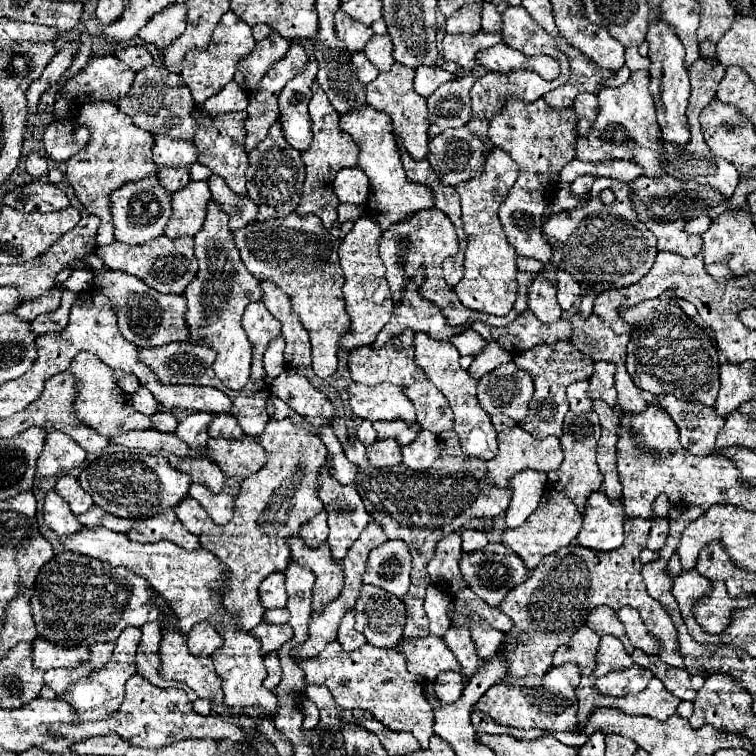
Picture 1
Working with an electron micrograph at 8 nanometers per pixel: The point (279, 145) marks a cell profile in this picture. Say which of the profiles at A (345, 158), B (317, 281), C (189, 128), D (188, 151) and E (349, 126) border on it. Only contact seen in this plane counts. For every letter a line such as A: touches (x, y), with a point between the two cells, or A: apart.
A: touches (304, 180)
B: touches (276, 217)
C: apart
D: apart
E: apart

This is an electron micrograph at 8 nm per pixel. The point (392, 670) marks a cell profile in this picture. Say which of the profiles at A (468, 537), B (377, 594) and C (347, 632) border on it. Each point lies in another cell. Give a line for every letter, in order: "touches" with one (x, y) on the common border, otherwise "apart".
A: apart
B: touches (379, 646)
C: touches (347, 650)

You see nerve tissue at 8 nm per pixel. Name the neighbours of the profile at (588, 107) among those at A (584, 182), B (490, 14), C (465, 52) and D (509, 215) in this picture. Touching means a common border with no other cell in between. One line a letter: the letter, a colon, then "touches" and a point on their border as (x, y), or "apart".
A: apart
B: apart
C: apart
D: touches (575, 120)

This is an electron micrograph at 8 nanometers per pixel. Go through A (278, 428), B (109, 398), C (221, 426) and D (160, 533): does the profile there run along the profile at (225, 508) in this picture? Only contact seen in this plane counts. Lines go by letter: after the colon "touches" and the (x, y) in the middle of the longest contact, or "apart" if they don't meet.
A: touches (206, 510)
B: apart
C: apart
D: apart

